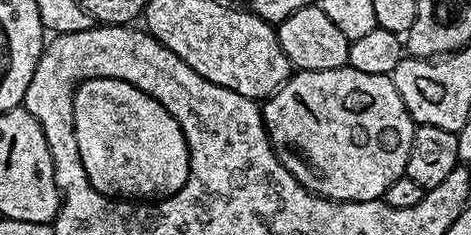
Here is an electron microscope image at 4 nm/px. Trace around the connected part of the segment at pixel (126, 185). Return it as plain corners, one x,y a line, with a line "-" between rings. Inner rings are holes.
95,77
89,81
81,81
76,86
76,92
72,94
72,126
76,136
74,152
82,163
85,175
88,177
88,185
93,189
97,189
103,197
113,199
163,199
173,197
188,181
188,144
183,131
180,130
179,120
173,117
170,111
166,111
166,107
162,107
162,103
158,103
153,97
146,95
130,83
118,79
106,79
105,77

